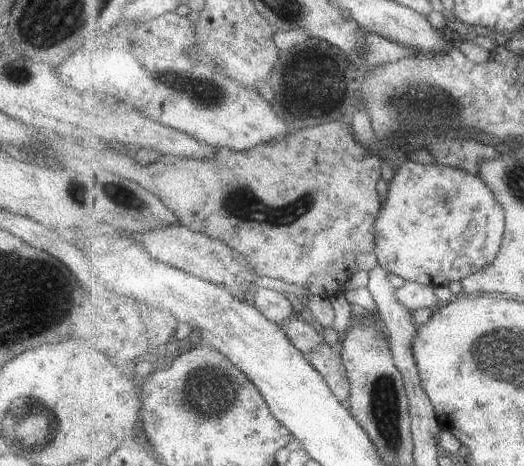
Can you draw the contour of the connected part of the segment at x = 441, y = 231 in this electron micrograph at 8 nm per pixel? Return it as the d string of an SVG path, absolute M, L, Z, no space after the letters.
M406 160L392 177L392 182L390 182L390 192L388 192L388 198L386 198L386 208L384 208L384 204L382 204L382 212L376 217L374 227L376 250L374 250L373 253L375 253L376 258L378 258L378 265L383 266L388 273L394 273L407 281L424 283L427 285L430 284L433 287L448 286L450 282L460 282L460 280L468 278L470 274L478 272L478 270L492 264L492 262L496 260L502 246L502 238L504 238L504 226L506 226L506 220L504 220L504 208L496 202L492 190L482 182L481 178L478 178L478 174L475 175L468 171L464 172L462 169L446 165L425 165Z

